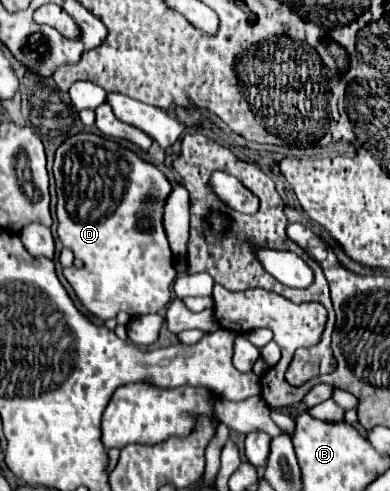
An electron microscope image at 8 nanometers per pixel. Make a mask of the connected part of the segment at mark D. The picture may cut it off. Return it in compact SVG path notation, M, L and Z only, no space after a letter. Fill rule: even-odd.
M77 133L59 145L53 175L57 183L59 239L83 261L83 269L74 265L66 267L63 275L81 305L101 321L115 319L121 311L135 317L159 313L167 307L175 279L173 257L183 259L187 253L187 189L175 185L171 191L169 181L157 167L145 163L133 151L93 133ZM74 269L79 269L79 275L72 275Z

